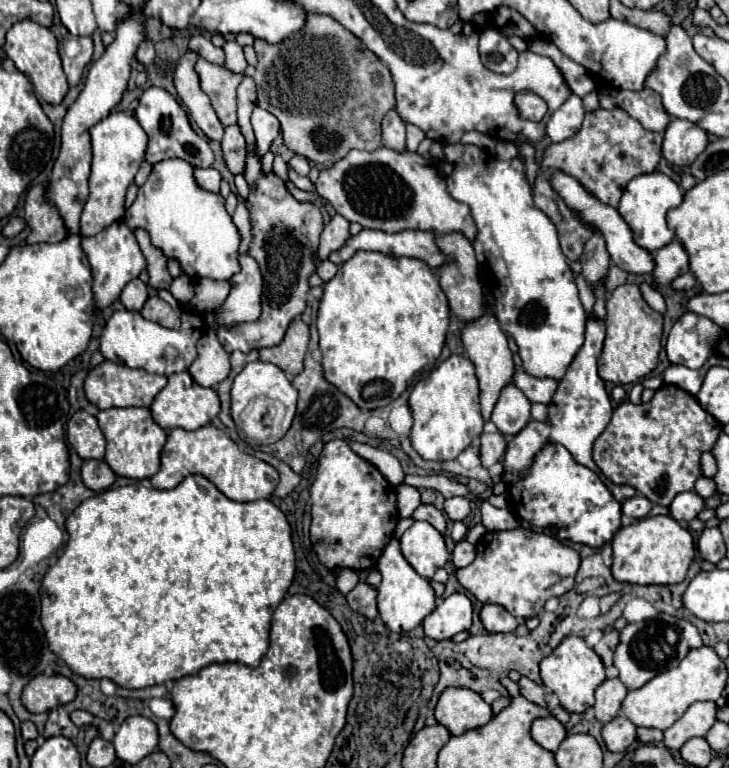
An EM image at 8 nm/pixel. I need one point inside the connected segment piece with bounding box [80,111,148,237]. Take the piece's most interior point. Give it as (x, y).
(118, 142)

